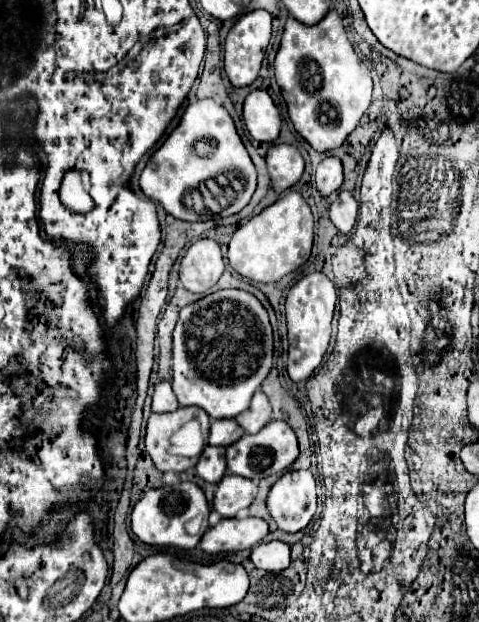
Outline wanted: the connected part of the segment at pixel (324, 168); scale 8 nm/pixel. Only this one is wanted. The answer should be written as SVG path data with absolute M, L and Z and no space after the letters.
M325 157L315 171L315 185L321 197L329 197L343 185L343 167L337 157Z

